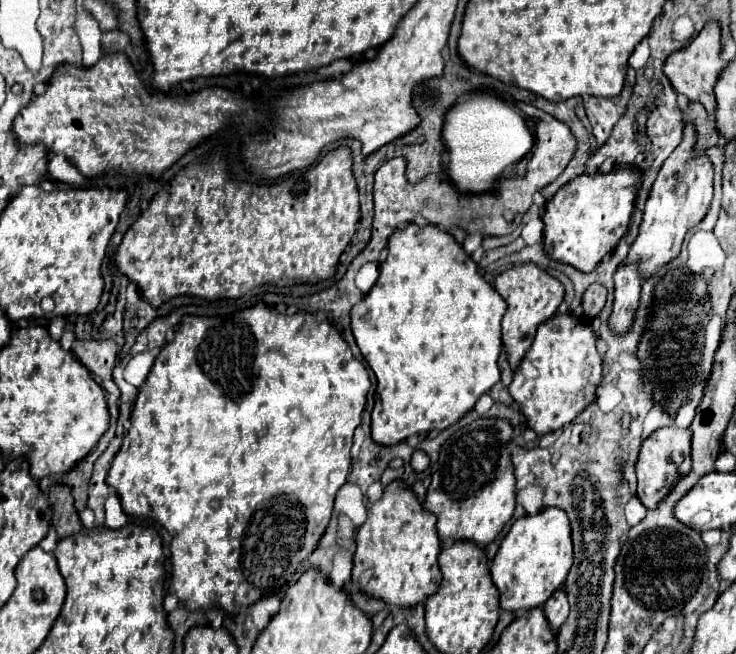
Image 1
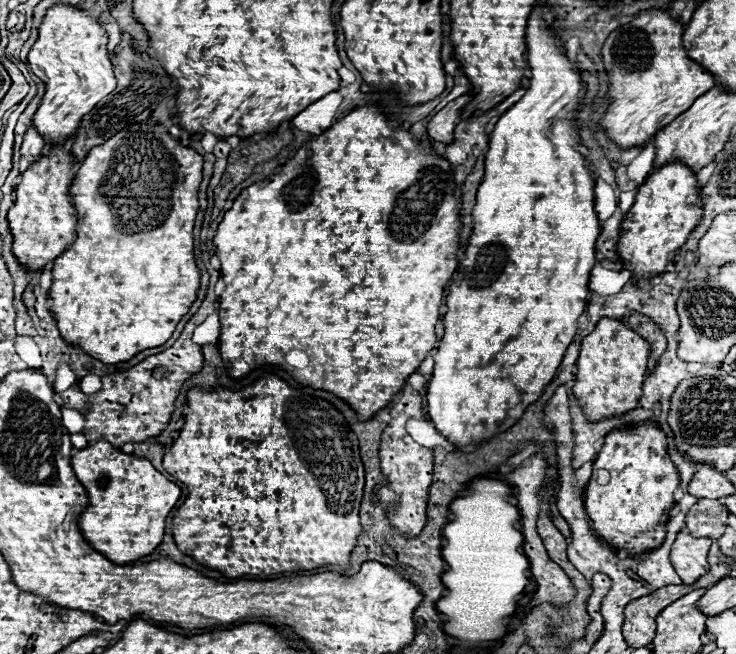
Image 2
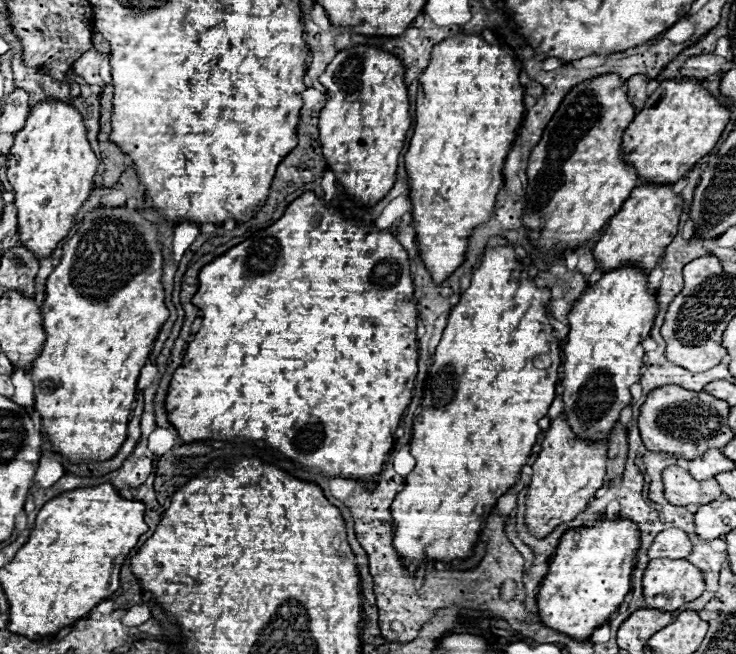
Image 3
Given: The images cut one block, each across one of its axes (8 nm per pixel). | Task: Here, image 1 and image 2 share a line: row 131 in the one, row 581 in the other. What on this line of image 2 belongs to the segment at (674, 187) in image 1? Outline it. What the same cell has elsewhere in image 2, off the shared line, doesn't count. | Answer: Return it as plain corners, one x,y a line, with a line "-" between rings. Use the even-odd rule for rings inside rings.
688,528
680,530
676,542
672,544
670,560
684,584
696,582
700,574
708,572
708,550
712,546
710,538
694,538

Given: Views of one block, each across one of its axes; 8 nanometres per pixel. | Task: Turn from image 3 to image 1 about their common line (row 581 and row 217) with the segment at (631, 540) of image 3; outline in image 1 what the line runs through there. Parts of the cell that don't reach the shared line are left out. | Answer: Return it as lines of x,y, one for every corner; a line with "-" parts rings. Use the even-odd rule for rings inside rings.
620,166
612,172
576,176
564,184
544,210
544,252
582,272
590,272
610,250
616,248
628,230
634,202
642,184
642,172
634,166

